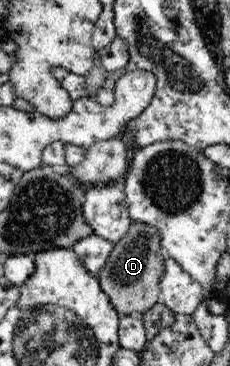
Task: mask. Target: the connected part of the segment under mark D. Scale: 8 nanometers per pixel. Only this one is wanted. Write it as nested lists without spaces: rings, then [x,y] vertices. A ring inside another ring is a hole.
[[[132,222],[128,232],[114,244],[114,250],[108,256],[105,266],[95,276],[111,298],[118,315],[131,315],[150,310],[161,301],[160,278],[164,274],[164,262],[167,258],[162,246],[161,230],[149,223]]]

